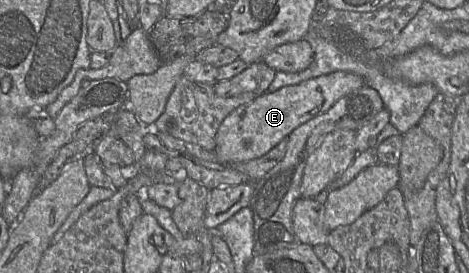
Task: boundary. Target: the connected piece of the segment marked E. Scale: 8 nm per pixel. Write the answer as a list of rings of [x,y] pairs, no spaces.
[[[335,71],[272,93],[258,94],[251,102],[236,108],[221,123],[215,137],[217,162],[230,166],[265,155],[298,126],[327,112],[340,98],[365,85],[364,79],[355,73]]]

